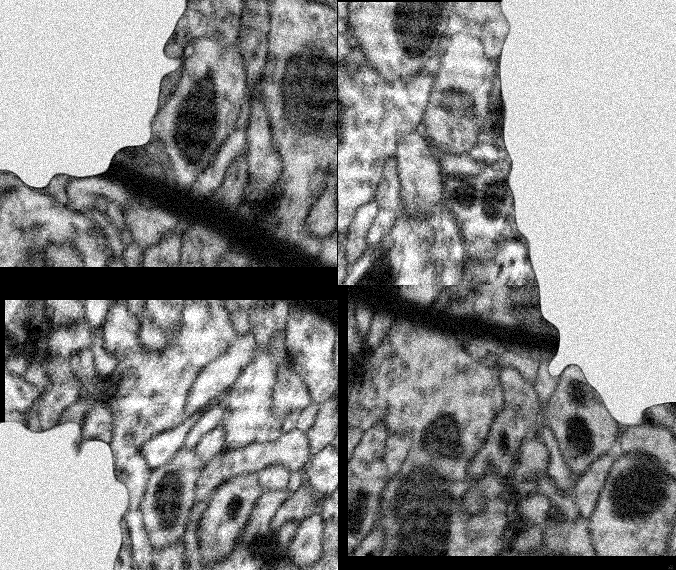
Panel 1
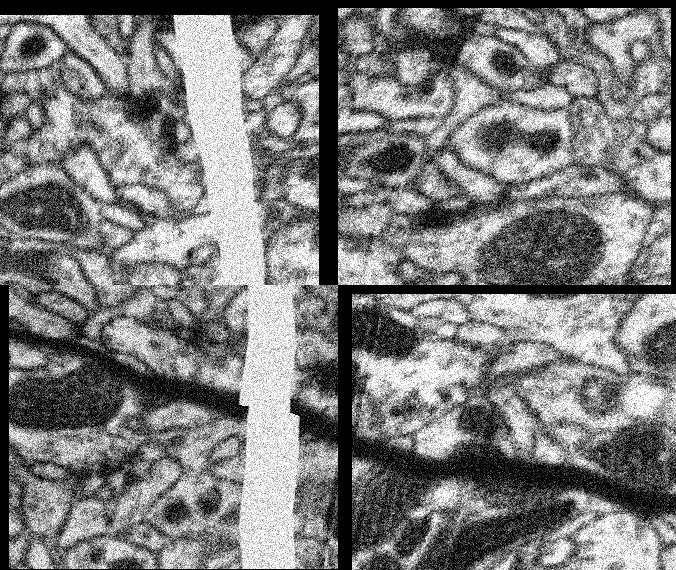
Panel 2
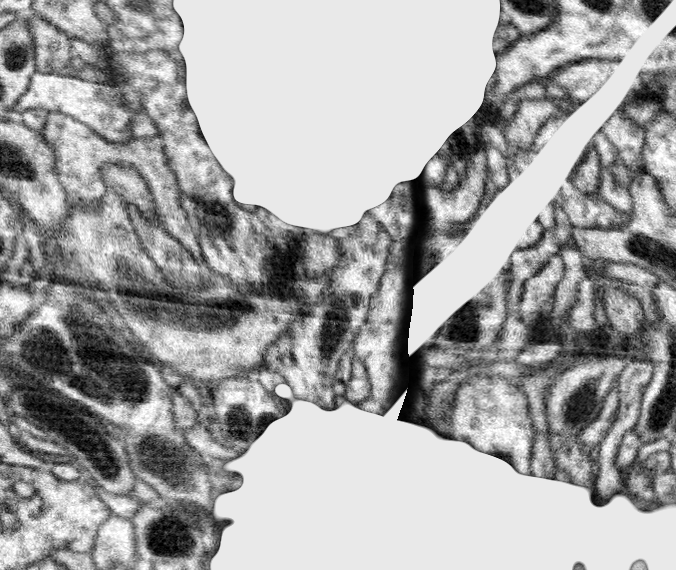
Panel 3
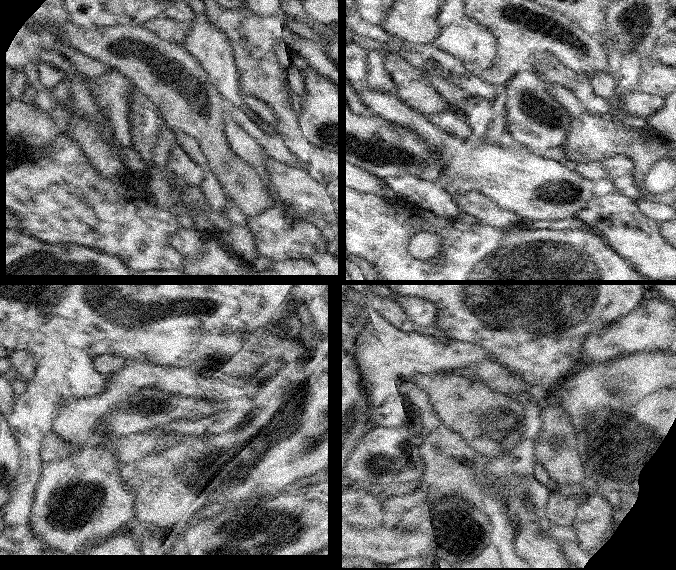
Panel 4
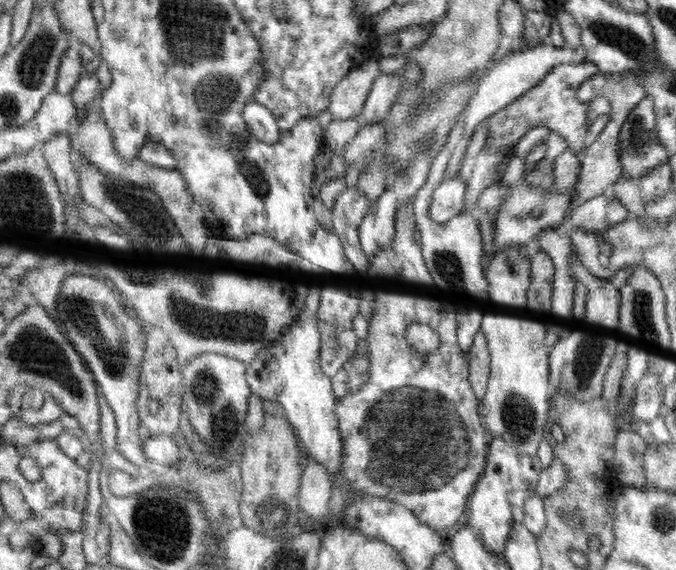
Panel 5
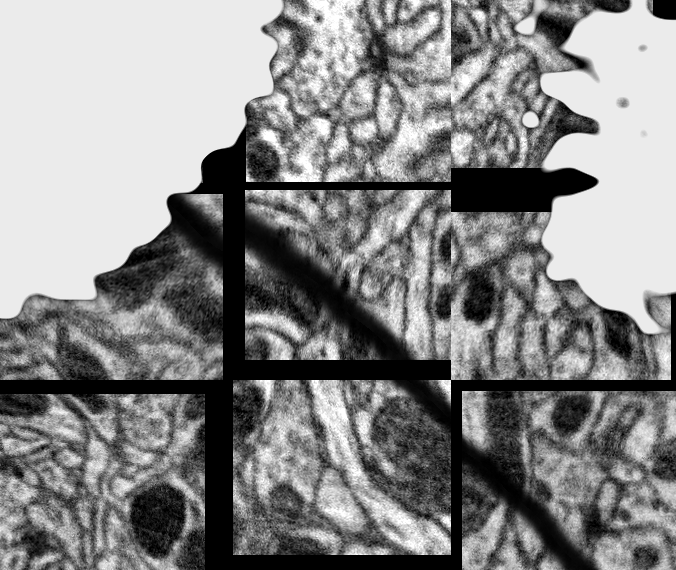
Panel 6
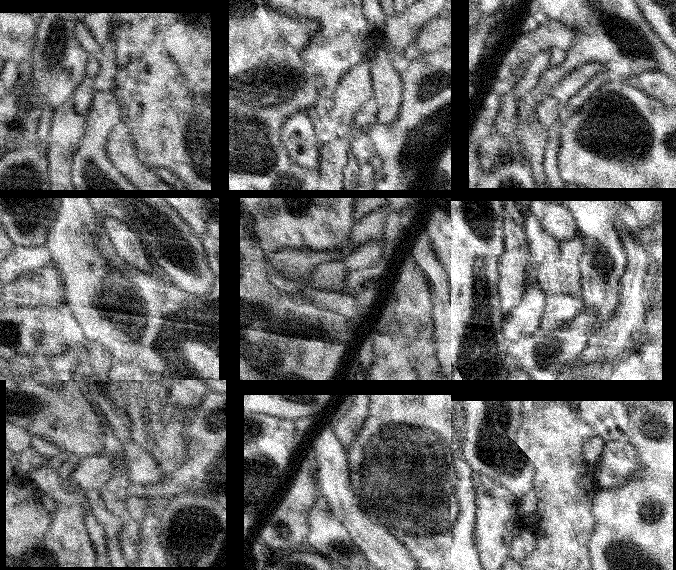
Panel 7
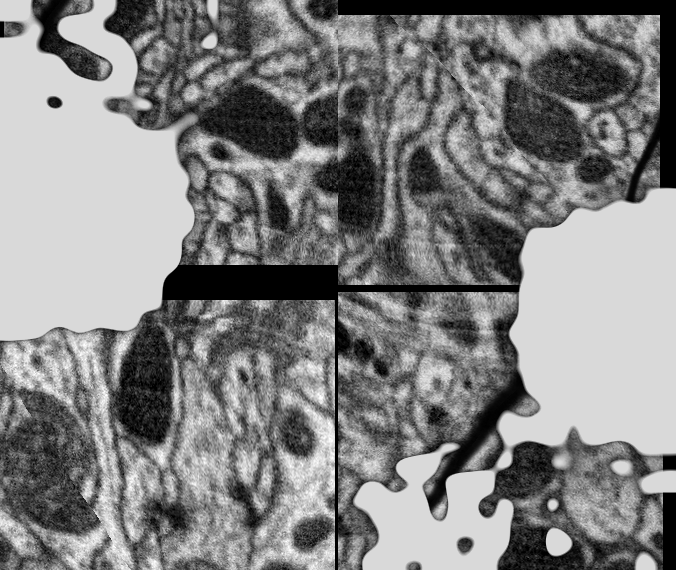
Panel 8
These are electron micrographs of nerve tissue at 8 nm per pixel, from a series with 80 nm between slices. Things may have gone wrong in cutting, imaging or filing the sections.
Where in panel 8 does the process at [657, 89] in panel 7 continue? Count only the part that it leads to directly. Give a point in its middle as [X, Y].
[277, 65]

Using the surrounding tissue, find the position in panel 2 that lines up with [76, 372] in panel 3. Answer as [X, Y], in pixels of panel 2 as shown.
[397, 542]

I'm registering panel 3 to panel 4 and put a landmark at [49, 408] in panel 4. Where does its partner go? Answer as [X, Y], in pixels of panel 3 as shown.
[70, 104]

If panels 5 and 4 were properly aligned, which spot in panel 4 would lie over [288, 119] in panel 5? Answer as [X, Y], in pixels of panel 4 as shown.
[173, 255]

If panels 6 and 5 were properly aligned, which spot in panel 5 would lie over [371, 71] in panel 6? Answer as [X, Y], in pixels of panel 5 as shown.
[365, 66]

